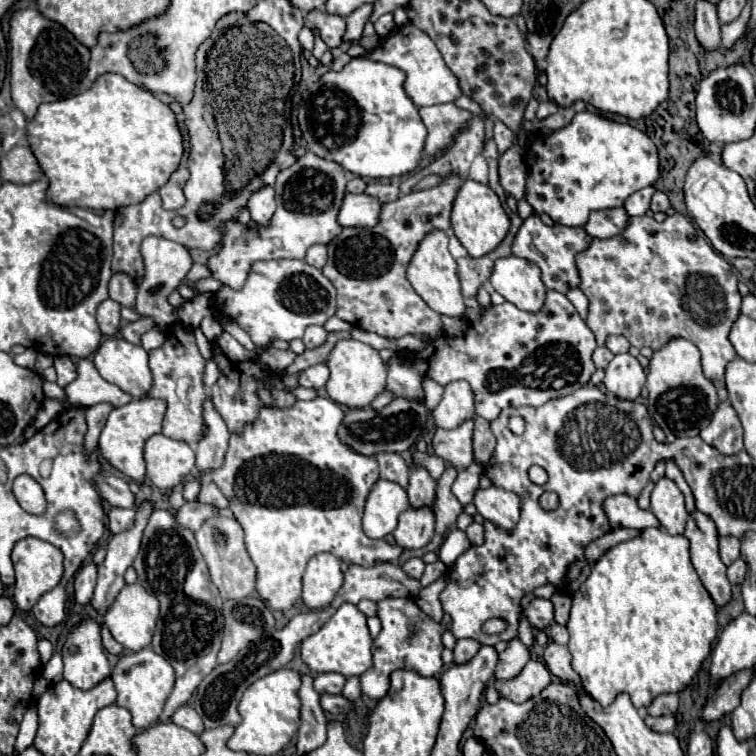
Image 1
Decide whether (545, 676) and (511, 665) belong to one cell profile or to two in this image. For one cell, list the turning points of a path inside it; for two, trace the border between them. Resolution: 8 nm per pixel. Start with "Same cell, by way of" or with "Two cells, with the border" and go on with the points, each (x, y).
Two cells, with the border (497, 680), (514, 679), (523, 670), (523, 667), (525, 667), (525, 665), (530, 661), (530, 659)

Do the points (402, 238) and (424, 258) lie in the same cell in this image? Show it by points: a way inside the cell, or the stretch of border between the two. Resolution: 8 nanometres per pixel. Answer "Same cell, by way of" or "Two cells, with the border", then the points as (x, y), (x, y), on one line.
Two cells, with the border (421, 298), (407, 279), (407, 267), (413, 255), (417, 252), (417, 247), (419, 247), (421, 241), (431, 231), (441, 230), (448, 232)

